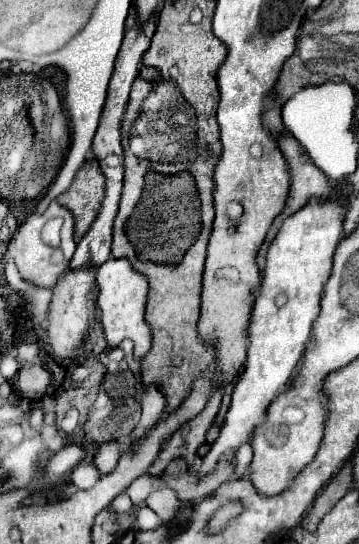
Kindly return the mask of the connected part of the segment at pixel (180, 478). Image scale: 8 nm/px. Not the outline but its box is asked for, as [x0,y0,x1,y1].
[153,460,233,504]

